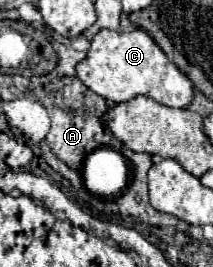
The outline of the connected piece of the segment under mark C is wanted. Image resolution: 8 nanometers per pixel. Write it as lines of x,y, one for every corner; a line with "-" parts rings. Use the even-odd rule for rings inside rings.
100,30
92,40
88,56
76,66
76,74
92,92
112,104
128,102
138,94
144,94
170,108
188,108
194,98
194,86
190,78
166,58
166,54
144,30

